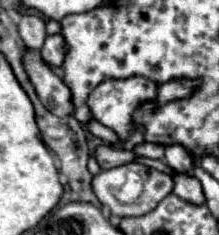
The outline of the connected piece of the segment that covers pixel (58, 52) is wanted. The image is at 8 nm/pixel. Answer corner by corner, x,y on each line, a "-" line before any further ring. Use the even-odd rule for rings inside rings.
61,34
47,36
45,46
41,48
41,58
51,66
61,66
65,62
67,50
69,50
69,46
65,44
65,38

